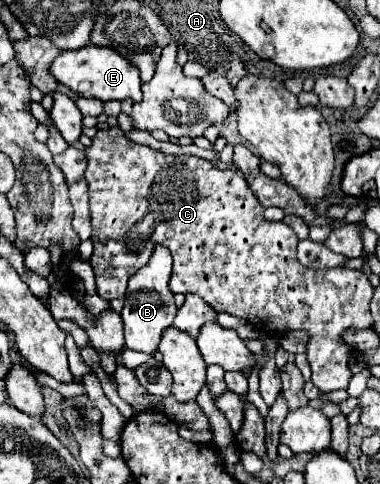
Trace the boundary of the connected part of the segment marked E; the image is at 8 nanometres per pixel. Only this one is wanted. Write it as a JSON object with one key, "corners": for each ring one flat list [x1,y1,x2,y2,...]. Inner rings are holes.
{"corners":[[86,45,84,49,76,51,62,51,54,63,52,63,52,75,58,79,58,83,68,85,82,97,96,97,100,101,116,99,132,99,136,103,142,101,142,91,140,91,140,75,138,69,120,53,108,49,108,47,96,47,96,45]]}

